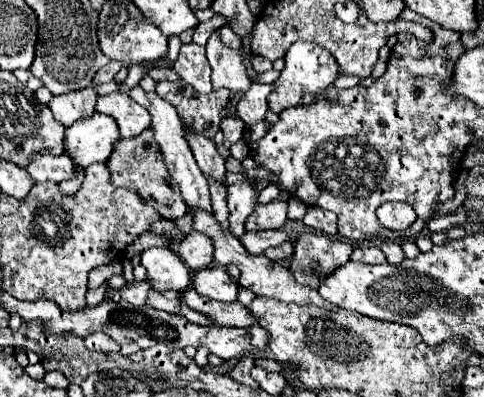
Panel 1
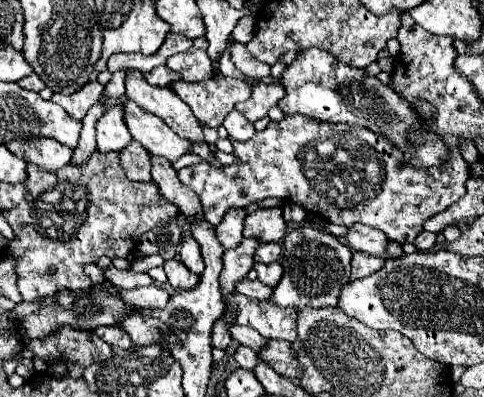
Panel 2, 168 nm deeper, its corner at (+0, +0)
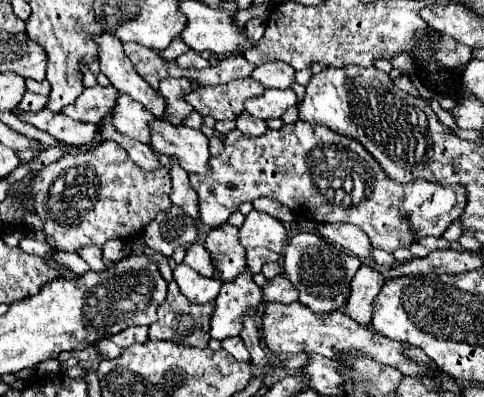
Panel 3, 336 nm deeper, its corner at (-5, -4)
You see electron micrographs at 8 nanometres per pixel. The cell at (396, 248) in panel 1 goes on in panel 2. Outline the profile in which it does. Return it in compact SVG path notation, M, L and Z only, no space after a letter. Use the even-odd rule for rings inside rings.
M355 223L353 227L347 229L347 247L367 253L367 255L375 255L375 257L387 257L385 247L387 247L387 237L383 231L375 229L375 227L367 227L361 223Z

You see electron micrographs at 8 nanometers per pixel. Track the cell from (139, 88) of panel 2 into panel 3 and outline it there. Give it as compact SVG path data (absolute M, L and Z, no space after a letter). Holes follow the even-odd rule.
M102 33L98 37L98 57L102 73L120 95L130 95L134 101L140 101L158 119L166 117L166 99L136 73L116 35Z

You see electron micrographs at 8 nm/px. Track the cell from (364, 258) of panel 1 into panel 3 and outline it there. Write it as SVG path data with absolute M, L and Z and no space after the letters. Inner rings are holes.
M362 263L358 269L358 275L352 279L352 291L350 291L350 303L346 305L346 315L350 315L356 323L364 325L370 321L370 303L378 295L384 275L382 271L370 267L368 263Z

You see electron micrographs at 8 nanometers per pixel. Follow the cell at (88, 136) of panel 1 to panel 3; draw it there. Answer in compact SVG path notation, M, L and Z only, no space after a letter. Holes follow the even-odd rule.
M120 95L112 113L112 125L118 133L128 135L130 139L136 139L140 143L150 143L150 129L148 121L154 119L146 107L130 99L128 95Z

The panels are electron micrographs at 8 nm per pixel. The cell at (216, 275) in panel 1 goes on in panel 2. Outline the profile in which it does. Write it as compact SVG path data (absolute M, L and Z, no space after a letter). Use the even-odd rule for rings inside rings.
M243 279L237 283L237 293L243 293L251 299L259 299L259 301L267 301L269 295L273 295L273 287L265 287L263 283L259 283L259 279L255 281L249 281L249 279Z

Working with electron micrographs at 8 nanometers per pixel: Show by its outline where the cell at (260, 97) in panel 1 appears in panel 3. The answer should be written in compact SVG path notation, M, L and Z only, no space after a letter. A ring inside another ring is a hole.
M266 89L260 97L246 101L246 111L258 119L278 119L288 107L298 103L292 89Z

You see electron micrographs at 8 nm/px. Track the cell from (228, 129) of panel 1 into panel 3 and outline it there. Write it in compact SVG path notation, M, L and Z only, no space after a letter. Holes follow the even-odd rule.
M244 111L244 113L236 119L236 129L242 131L242 133L246 133L246 135L250 135L250 137L260 137L260 135L264 135L264 131L266 131L266 123L260 121L260 119L256 119L256 117L252 117L250 113Z

